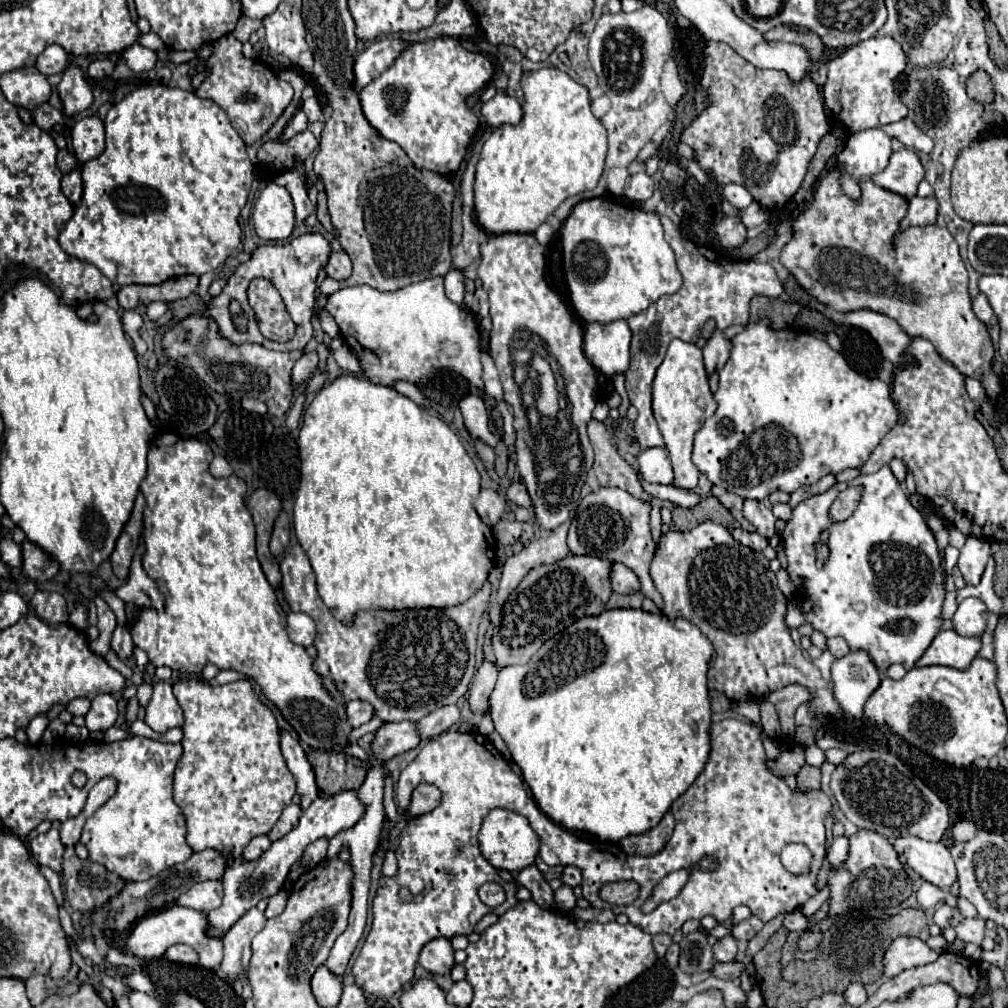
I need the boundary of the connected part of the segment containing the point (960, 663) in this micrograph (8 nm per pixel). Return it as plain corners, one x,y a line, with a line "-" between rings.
940,631
918,665
946,665
954,669
968,669
980,653
982,641
978,637
962,637
956,631

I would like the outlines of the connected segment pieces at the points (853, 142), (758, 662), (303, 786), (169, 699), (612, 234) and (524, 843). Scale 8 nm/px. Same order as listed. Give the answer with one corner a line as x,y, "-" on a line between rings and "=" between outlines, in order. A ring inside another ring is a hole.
880,127
852,133
844,151
838,155
838,163
842,165
844,193
848,193
852,199
860,197
858,181
870,179
872,173
884,169
890,155
890,137
=
704,521
690,531
670,529
668,533
662,533
658,551
650,567
650,577
664,599
664,613
668,613
668,617
684,617
692,621
714,643
716,659
708,677
710,689
722,691
730,701
746,701
760,699
772,693
774,689
798,683
808,687
814,695
812,703
818,727
822,727
822,717
840,715
840,709
830,693
828,683
822,681
820,671
812,665
812,661
804,657
802,649
798,649
790,639
790,631
784,625
786,597
778,589
776,575
762,553
740,545
722,525
714,521
=
282,733
282,741
280,741
280,747
282,747
282,755
286,759
286,765
290,769
290,773
294,775
296,779
296,791
300,795
300,807
302,811
306,811
310,807
310,803
318,797
318,787
316,787
316,781
314,781
314,771
312,771
312,765
308,763
306,755
304,755
304,749
300,747
300,743
288,735
288,733
=
158,681
154,685
154,695
146,707
146,725
156,733
166,733
168,729
180,727
184,717
180,713
180,705
172,695
170,681
=
604,197
586,199
574,206
560,233
570,301
586,323
628,319
648,309
662,295
672,295
682,287
674,251
664,239
662,223
654,213
616,205
-
586,241
600,247
600,273
578,273
580,267
574,267
574,251
=
492,809
480,829
478,835
478,843
480,843
480,851
486,857
486,861
490,861
494,867
498,869
506,869
506,871
522,871
530,865
534,865
536,857
538,857
538,835
534,833
534,829
530,827
528,819
522,817
520,813
508,811
508,809

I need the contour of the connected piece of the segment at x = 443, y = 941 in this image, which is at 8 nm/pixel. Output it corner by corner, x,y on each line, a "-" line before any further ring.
446,937
432,939
420,951
418,963
432,975
444,975
454,967
454,949

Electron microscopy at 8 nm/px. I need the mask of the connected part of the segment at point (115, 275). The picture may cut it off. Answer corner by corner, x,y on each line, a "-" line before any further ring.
144,85
144,87
138,87
132,93
128,93
124,97
124,101
110,107
110,111
104,119
104,127
106,127
106,149
100,157
88,161
82,167
82,179
84,179
82,201
80,201
80,205
76,205
72,219
66,223
66,227
62,229
62,233
58,237
60,247
72,257
96,265
112,281
114,287
132,285
132,283
136,283
136,285
160,285
160,283
174,279
174,277
184,277
184,275
198,275
200,277
200,275
220,267
226,261
226,257
240,243
242,231
238,225
238,217
240,217
242,207
246,205
248,191
250,191
250,185
254,179
254,165
248,163
246,145
244,145
242,137
238,135
238,131
232,127
228,115
214,101
200,99
192,91
182,91
178,87
166,87
166,85

